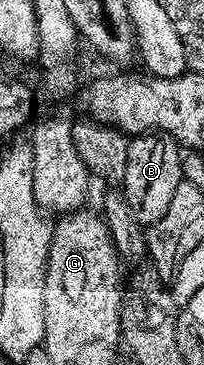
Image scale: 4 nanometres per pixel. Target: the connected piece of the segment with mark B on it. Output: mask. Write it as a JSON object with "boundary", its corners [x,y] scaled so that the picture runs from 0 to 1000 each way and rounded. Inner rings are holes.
{"boundary":[[[701,364],[623,389],[627,441],[588,523],[627,562],[637,592],[681,616],[730,616],[784,605],[784,595],[824,584],[843,529],[863,529],[863,507],[882,507],[902,488],[892,436],[873,427],[873,414],[882,416],[877,395],[809,364]]]}

